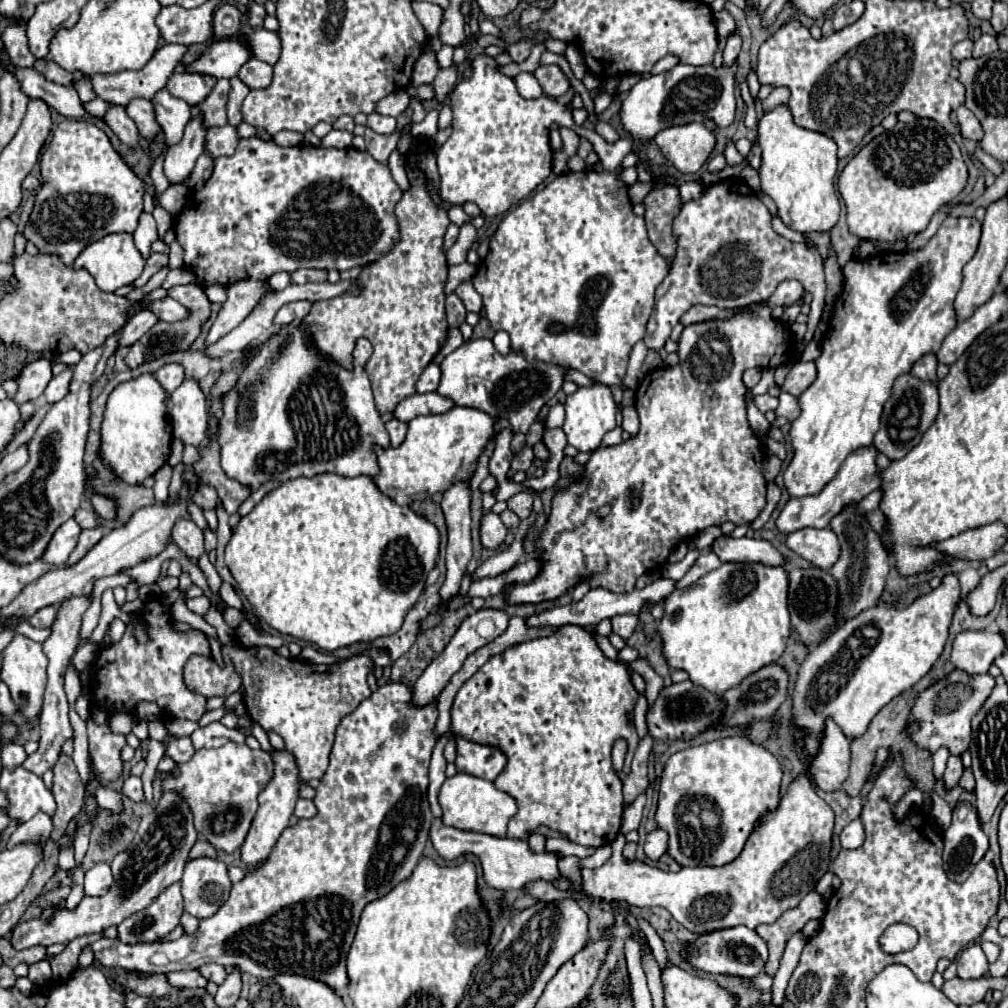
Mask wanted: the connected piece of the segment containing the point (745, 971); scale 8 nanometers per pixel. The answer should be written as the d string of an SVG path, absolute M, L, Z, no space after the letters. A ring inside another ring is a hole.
M743 926L711 932L711 936L699 936L697 942L687 944L685 950L689 952L689 962L693 968L705 970L709 974L733 974L751 978L763 972L763 966L767 962L767 942L755 930Z

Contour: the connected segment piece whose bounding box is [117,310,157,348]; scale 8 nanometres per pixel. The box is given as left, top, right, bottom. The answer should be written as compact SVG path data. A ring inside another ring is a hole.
M139 310L139 312L127 322L127 326L123 328L123 332L121 332L121 336L119 336L117 348L133 346L155 322L157 322L157 316L155 316L151 310Z

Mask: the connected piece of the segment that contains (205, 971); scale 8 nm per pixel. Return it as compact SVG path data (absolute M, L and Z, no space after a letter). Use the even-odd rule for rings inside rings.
M205 964L205 966L199 968L199 972L201 972L201 976L205 976L207 980L211 980L211 982L215 982L215 984L225 982L225 978L227 978L225 968L219 966L219 964Z

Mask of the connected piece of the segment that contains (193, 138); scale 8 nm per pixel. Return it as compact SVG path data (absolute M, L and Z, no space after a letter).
M199 112L187 122L181 142L169 146L165 156L165 176L171 184L179 184L191 174L197 158L205 150L205 134L207 128L203 124L203 112Z

